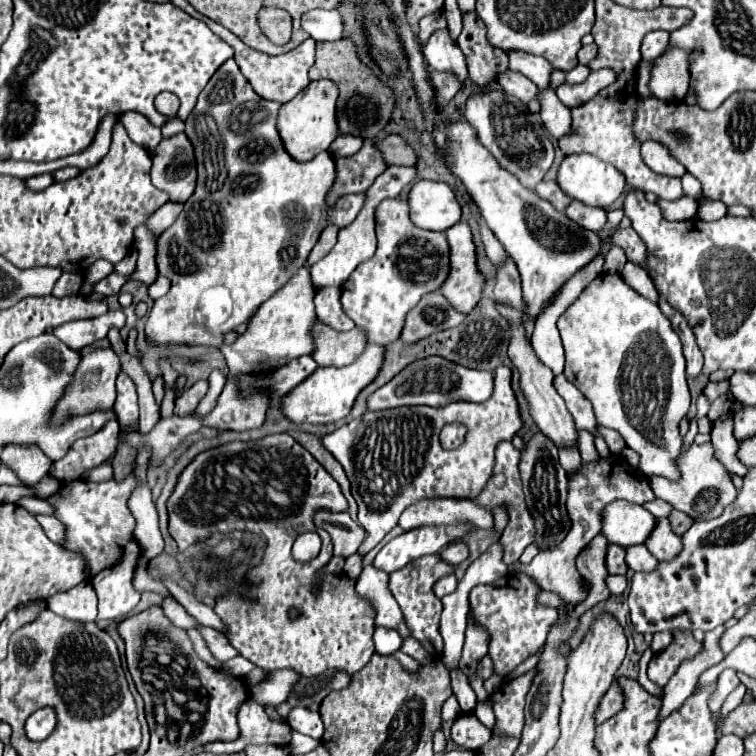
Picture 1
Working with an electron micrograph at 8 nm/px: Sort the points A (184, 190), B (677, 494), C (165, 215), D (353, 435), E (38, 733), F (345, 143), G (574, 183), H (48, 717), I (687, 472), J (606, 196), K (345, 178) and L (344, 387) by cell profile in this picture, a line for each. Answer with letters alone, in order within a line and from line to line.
A
B I
C
D
E H
F
G J
K
L

